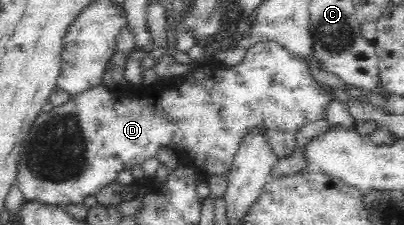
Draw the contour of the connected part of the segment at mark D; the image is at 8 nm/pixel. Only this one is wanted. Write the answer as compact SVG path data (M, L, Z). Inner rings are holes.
M274 41L259 42L247 49L236 66L211 62L204 68L192 69L172 86L160 79L160 84L126 85L119 88L98 85L83 93L70 96L66 103L48 112L40 112L32 122L30 132L20 150L16 184L26 202L45 205L83 204L86 196L95 194L116 181L119 172L154 158L160 148L170 148L181 156L181 163L196 168L207 177L228 178L231 166L243 138L252 127L260 129L277 159L287 157L296 148L296 135L306 123L324 119L330 94L320 89L312 78L308 65Z

